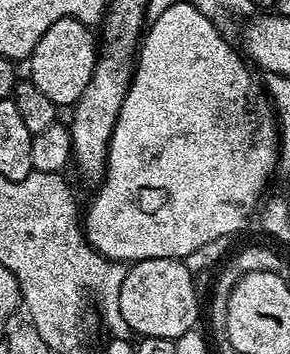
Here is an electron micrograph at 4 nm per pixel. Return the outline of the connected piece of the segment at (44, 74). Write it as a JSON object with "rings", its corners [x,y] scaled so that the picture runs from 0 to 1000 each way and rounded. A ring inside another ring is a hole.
{"rings":[[[214,51],[159,85],[141,113],[128,113],[128,136],[114,136],[100,167],[100,226],[141,249],[152,271],[183,282],[190,302],[255,302],[259,288],[279,282],[279,260],[293,260],[293,246],[307,240],[307,215],[321,215],[331,161],[331,88],[262,51]]]}

